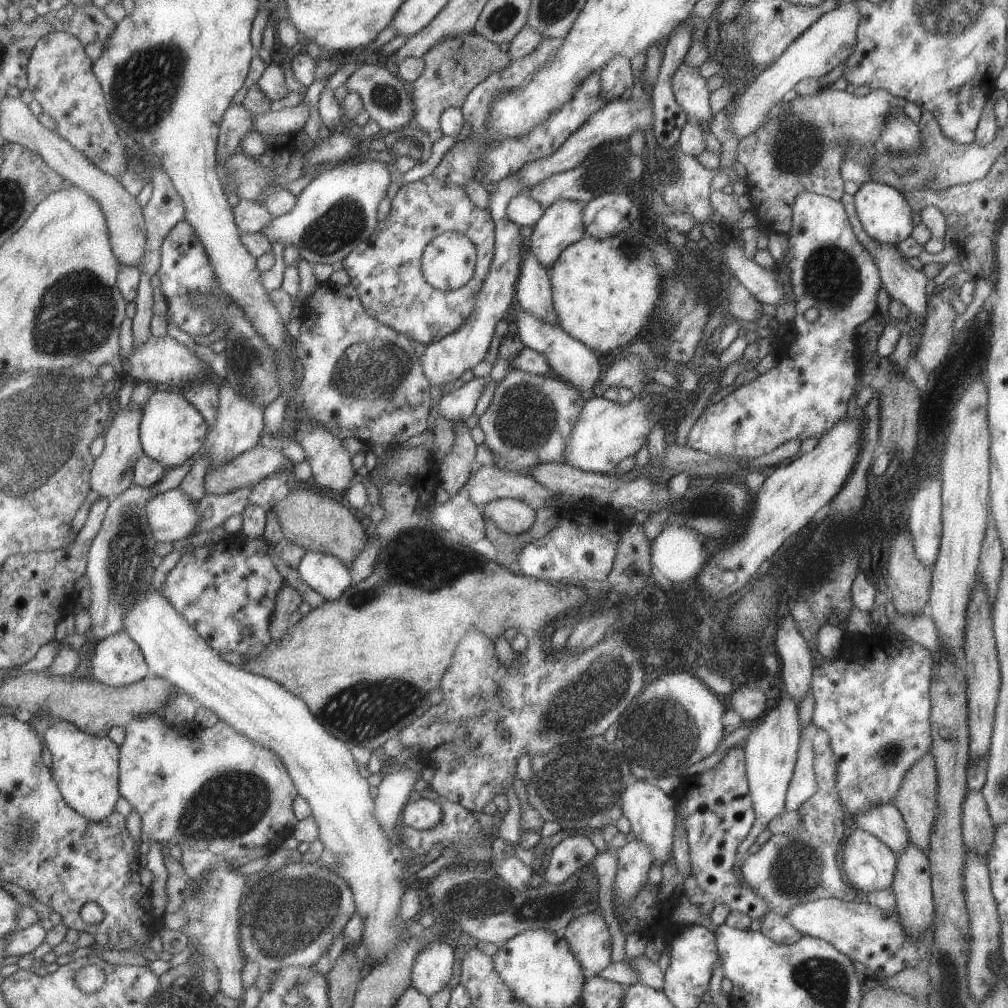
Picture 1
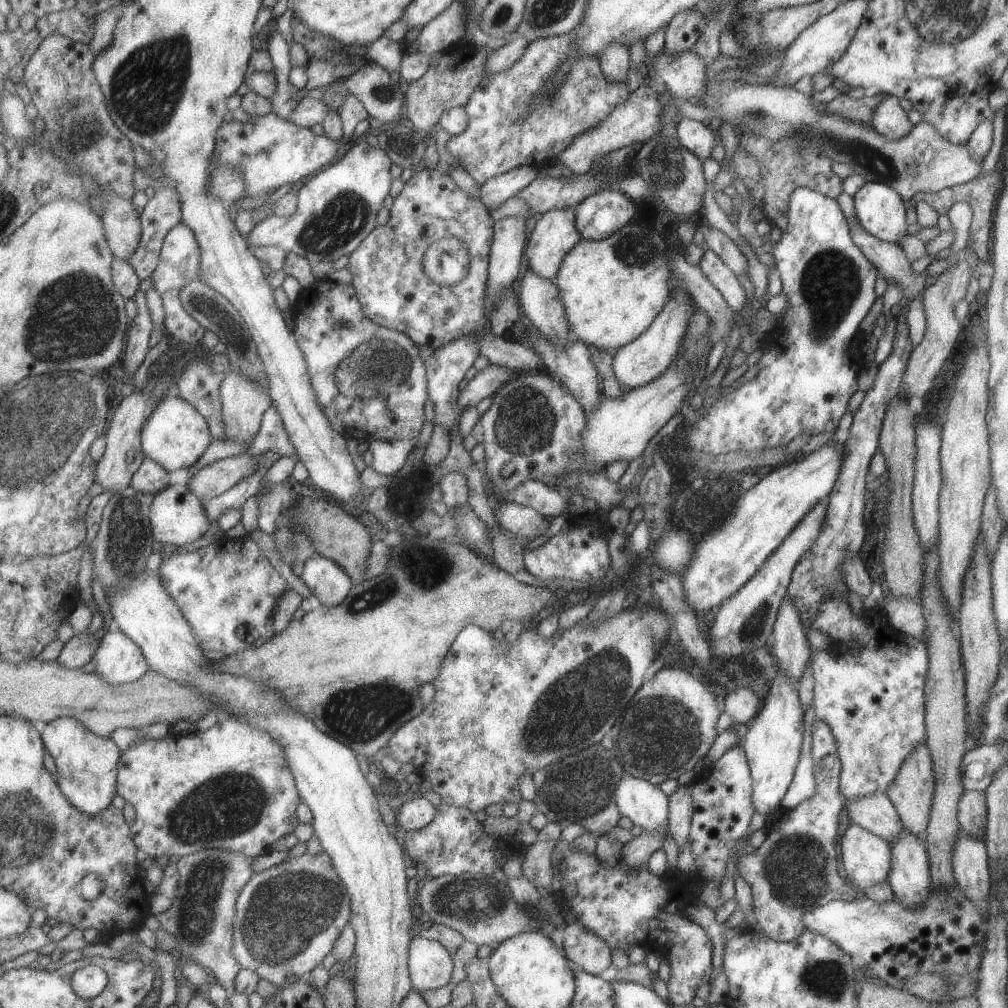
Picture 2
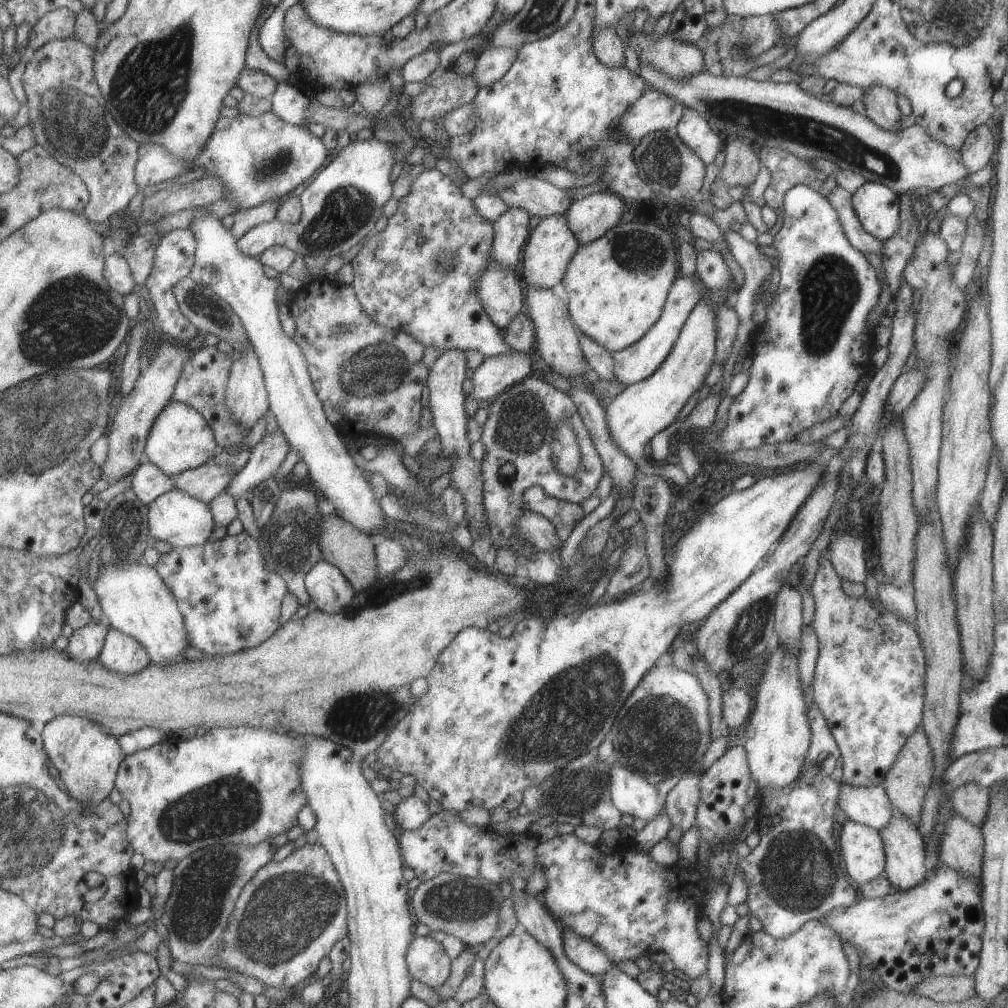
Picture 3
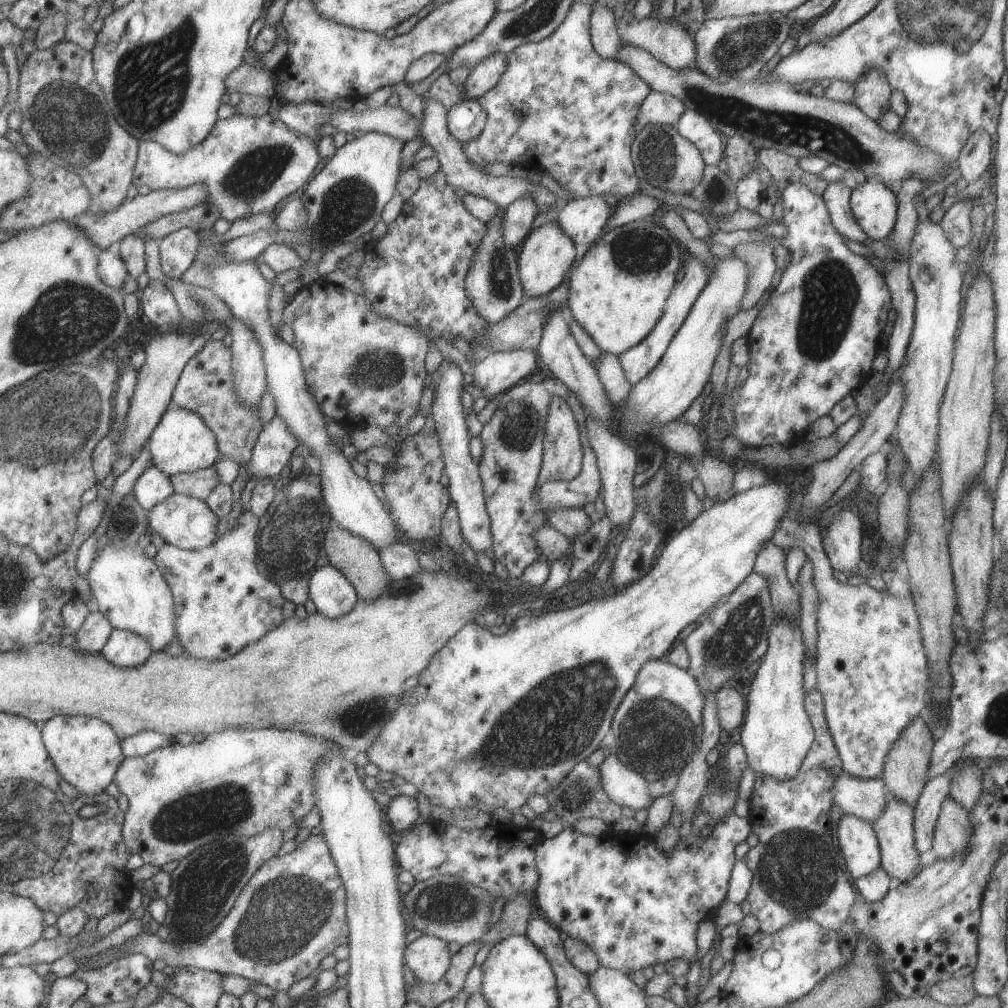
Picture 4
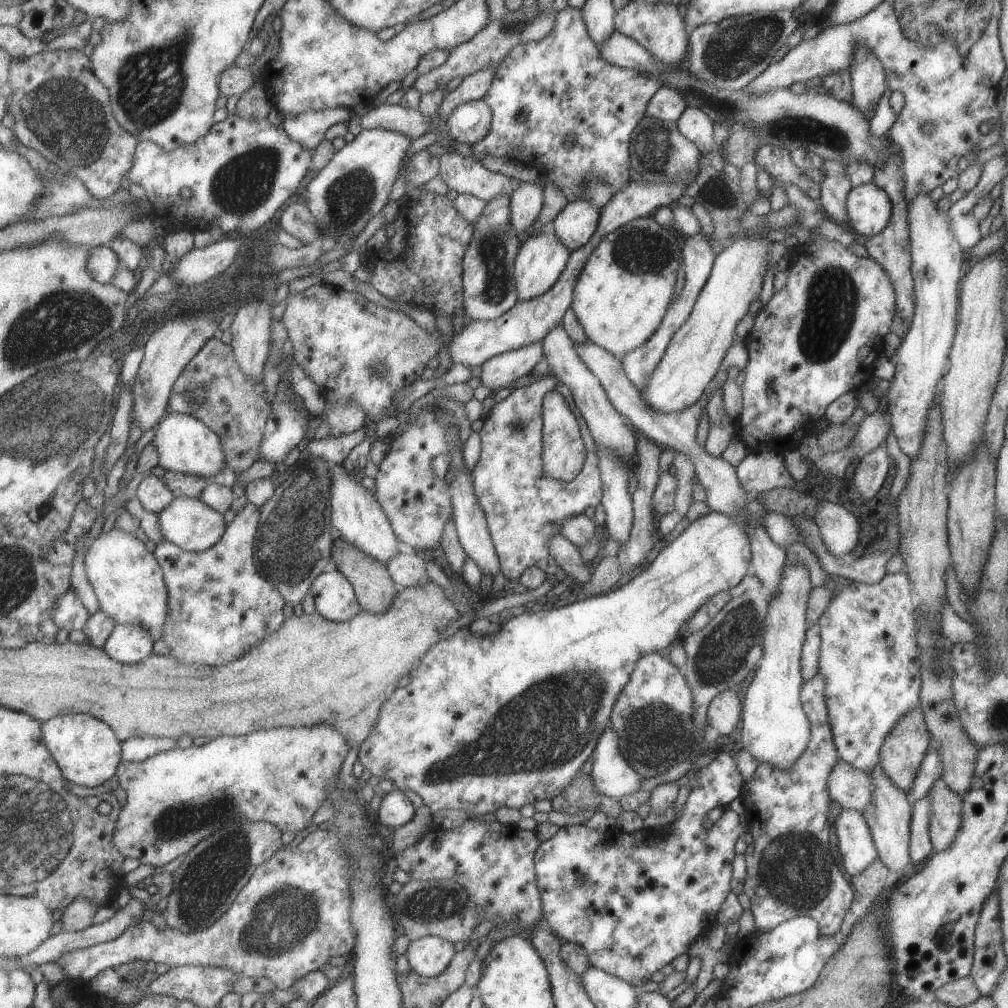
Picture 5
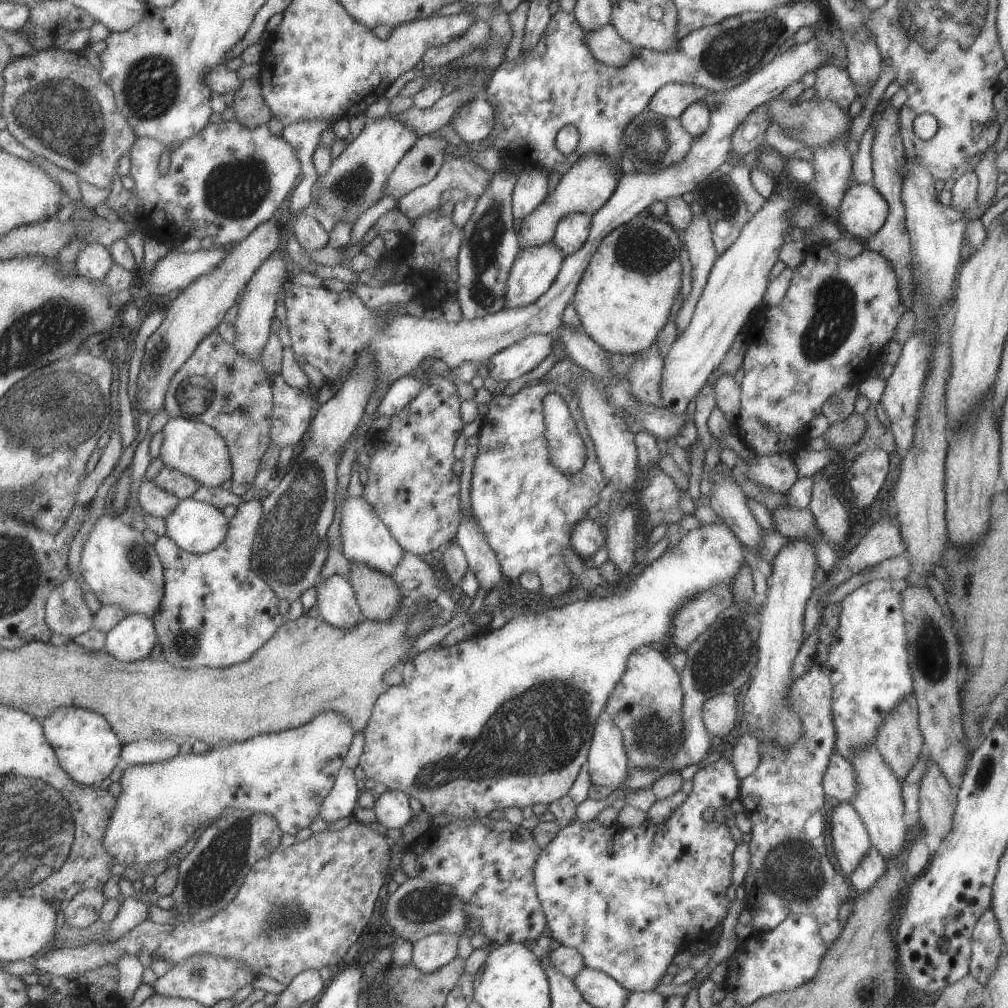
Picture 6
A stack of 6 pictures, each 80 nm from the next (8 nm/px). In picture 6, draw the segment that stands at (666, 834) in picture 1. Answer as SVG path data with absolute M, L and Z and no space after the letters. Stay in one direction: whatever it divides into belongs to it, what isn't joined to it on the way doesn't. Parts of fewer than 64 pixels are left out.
M601 712L592 726L585 762L590 782L612 790L622 788L628 763L621 731L607 714Z

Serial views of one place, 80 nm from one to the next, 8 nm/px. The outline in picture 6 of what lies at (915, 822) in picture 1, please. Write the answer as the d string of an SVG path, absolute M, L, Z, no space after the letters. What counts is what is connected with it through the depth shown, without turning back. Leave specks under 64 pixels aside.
M914 693L906 694L879 723L874 736L874 745L882 759L890 766L893 774L900 780L905 773L918 761L924 752L924 742L918 727L918 710Z

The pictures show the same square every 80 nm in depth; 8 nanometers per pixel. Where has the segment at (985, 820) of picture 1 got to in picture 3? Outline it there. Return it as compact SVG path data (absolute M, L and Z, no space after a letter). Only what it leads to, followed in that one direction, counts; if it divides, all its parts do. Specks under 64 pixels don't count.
M966 782L950 792L949 804L954 810L978 827L983 824L988 810L989 792L979 783Z

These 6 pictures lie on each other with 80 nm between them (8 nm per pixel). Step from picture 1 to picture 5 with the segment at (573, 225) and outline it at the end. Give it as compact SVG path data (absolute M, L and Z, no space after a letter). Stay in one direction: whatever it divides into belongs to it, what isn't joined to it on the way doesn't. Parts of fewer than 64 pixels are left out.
M550 228L521 238L521 245L514 260L514 293L517 301L526 301L547 292L563 268L565 268L570 250L554 235Z

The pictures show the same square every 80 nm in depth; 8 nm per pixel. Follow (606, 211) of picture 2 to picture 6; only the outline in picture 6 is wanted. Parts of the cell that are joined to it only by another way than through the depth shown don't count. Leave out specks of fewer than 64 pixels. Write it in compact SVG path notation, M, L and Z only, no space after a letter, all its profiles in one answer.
M568 214L558 220L552 244L563 257L573 254L585 242L590 226L590 216L586 214Z

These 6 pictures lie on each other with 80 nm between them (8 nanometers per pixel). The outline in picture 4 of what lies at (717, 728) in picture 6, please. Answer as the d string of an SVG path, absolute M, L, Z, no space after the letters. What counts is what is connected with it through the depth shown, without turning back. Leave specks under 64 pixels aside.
M723 686L715 691L715 708L721 730L731 732L742 724L746 702L735 686Z

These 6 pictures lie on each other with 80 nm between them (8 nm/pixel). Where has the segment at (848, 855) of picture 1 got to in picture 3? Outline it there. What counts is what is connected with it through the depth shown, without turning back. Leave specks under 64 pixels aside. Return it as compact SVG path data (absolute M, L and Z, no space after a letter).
M845 819L839 836L840 856L853 881L860 885L875 877L885 877L882 840L875 829Z

